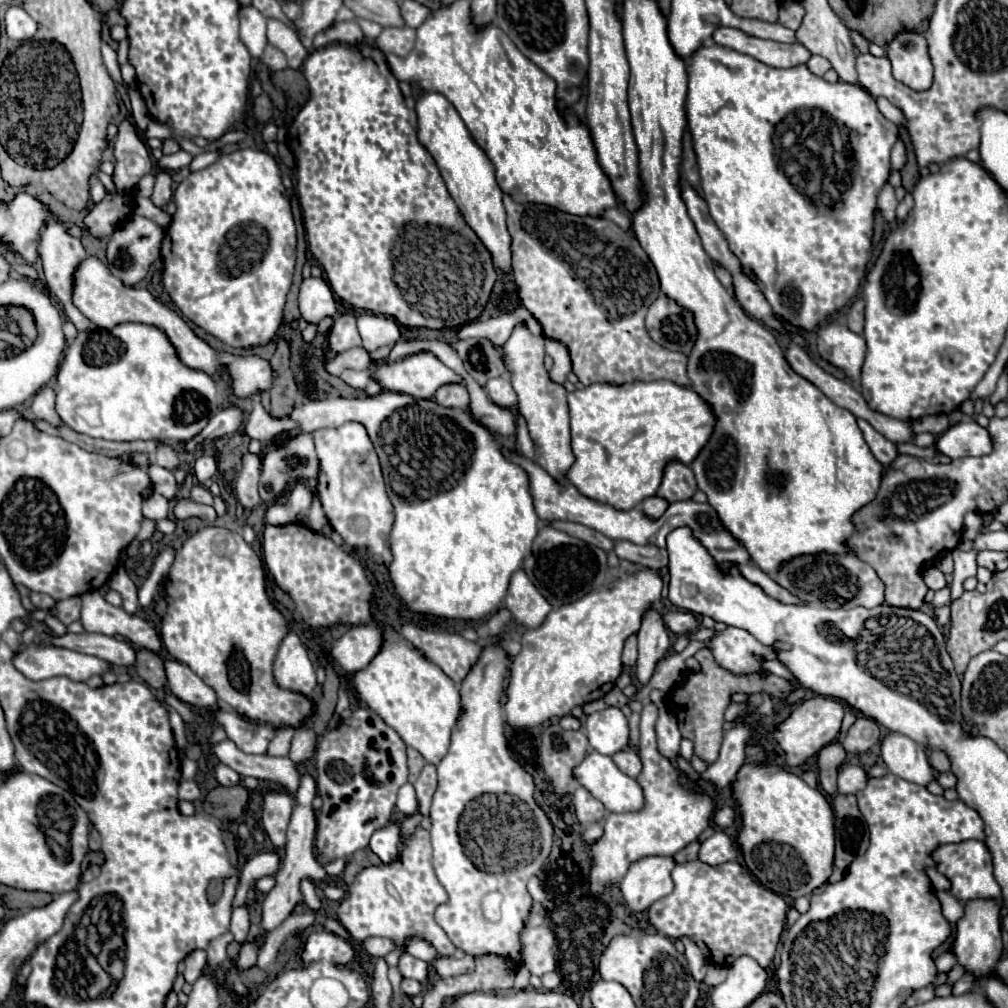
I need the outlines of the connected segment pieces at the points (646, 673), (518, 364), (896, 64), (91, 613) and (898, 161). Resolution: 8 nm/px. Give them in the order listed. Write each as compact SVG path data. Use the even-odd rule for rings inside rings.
M646 611L638 637L638 663L636 663L636 679L646 685L654 673L656 663L670 649L668 629L664 627L662 615L658 611Z
M518 325L512 337L502 347L506 357L506 367L510 373L510 383L518 393L518 411L528 423L530 437L534 441L538 463L560 483L566 483L566 471L574 463L570 447L570 417L566 403L566 389L558 383L552 383L548 371L544 369L544 337L532 335L526 325Z
M900 31L886 43L886 57L892 63L892 75L904 85L924 91L932 85L932 61L924 33Z
M98 591L82 595L82 625L88 633L122 635L138 647L154 653L162 651L162 641L154 621L140 615L130 615L122 607L110 605Z
M898 139L898 143L892 147L892 169L900 171L906 163L906 147L902 143L902 139Z

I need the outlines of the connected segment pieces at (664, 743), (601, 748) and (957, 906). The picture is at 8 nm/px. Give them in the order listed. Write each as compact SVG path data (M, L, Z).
M662 707L660 709L660 717L658 717L658 725L656 725L656 733L658 733L658 751L666 757L666 759L674 759L680 751L680 731L678 731L678 723L676 719Z
M606 707L588 715L584 731L598 753L614 755L628 747L628 721L618 707Z
M934 886L933 891L941 903L943 915L952 925L955 925L956 921L964 915L962 904L948 892L940 891Z

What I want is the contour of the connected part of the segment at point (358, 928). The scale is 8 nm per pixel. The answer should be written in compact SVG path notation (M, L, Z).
M418 827L412 839L400 841L400 857L396 861L378 867L366 867L358 873L356 881L348 887L346 897L338 903L336 915L358 943L378 935L388 937L398 947L402 947L410 937L424 937L436 947L438 955L454 955L456 947L444 929L434 921L434 911L440 903L446 903L446 897L448 893L436 879L432 867L430 835Z

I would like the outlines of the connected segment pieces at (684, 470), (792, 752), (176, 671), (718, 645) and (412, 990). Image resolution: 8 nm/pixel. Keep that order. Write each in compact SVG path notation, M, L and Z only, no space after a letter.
M674 459L672 463L668 463L668 467L664 467L664 479L656 495L660 495L662 499L668 499L668 503L674 503L674 501L690 499L696 489L698 487L696 487L696 479L692 475L690 465L676 463Z
M812 697L806 699L798 709L792 711L792 715L772 733L772 737L776 739L776 747L780 747L784 759L788 765L798 767L804 761L808 761L810 757L814 757L824 745L832 743L840 731L842 725L842 717L844 717L844 705L830 699L830 697Z
M164 661L166 667L166 687L184 703L194 707L214 707L216 693L208 687L196 673L190 671L184 663L178 661Z
M726 627L718 637L710 641L708 647L712 649L716 663L736 675L762 671L758 657L776 659L774 647L758 645L750 633L736 627Z
M402 979L400 991L402 991L404 995L408 995L408 997L418 995L418 993L422 991L422 983L418 983L418 981L414 981L414 979Z

